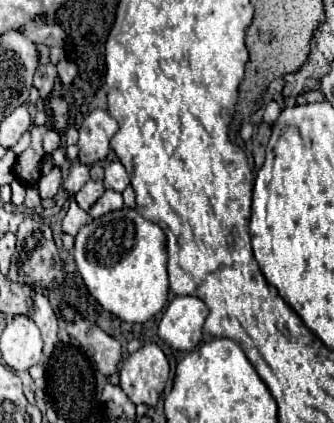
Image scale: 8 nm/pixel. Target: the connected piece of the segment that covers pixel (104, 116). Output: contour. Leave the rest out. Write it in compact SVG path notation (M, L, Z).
M93 110L85 116L79 128L79 162L91 166L109 154L109 142L117 134L119 124L107 110Z

